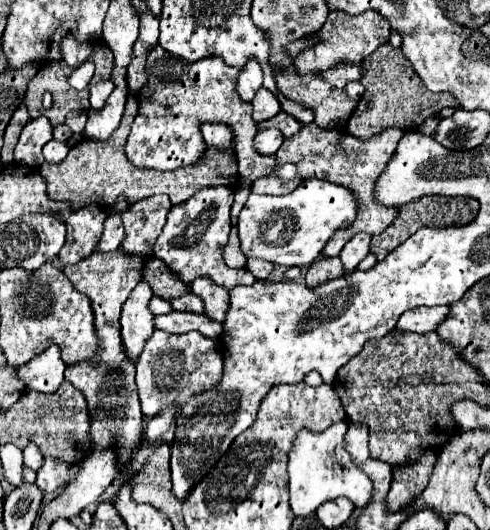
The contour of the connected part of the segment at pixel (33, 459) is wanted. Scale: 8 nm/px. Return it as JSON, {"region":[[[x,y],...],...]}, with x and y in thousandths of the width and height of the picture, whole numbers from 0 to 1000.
{"region":[[[57,834],[57,842],[49,845],[49,875],[65,887],[78,887],[86,879],[86,853],[69,834]]]}

